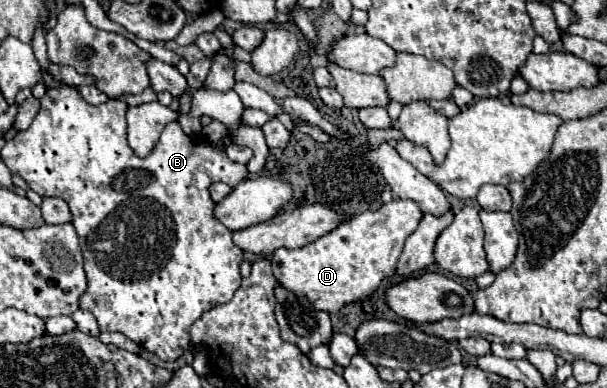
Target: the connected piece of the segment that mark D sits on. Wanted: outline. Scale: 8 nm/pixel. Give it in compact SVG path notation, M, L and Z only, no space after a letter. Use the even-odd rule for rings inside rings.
M392 200L376 212L364 212L340 224L330 234L296 250L280 248L272 254L276 280L298 296L306 296L316 310L336 312L344 304L372 294L398 262L406 238L418 228L422 210L414 200Z

